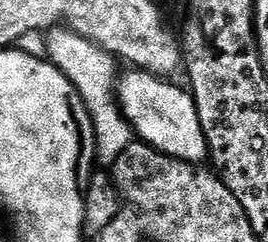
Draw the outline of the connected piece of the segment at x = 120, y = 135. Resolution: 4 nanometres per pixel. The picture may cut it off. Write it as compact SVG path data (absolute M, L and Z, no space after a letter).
M63 25L46 32L45 39L47 39L46 58L54 63L57 69L61 69L65 77L69 77L69 81L81 93L85 101L95 130L95 154L98 162L107 169L114 167L115 162L122 157L125 149L129 149L129 145L133 142L131 124L123 116L123 109L117 98L115 56L110 55L104 47L98 47L93 41L89 41Z

